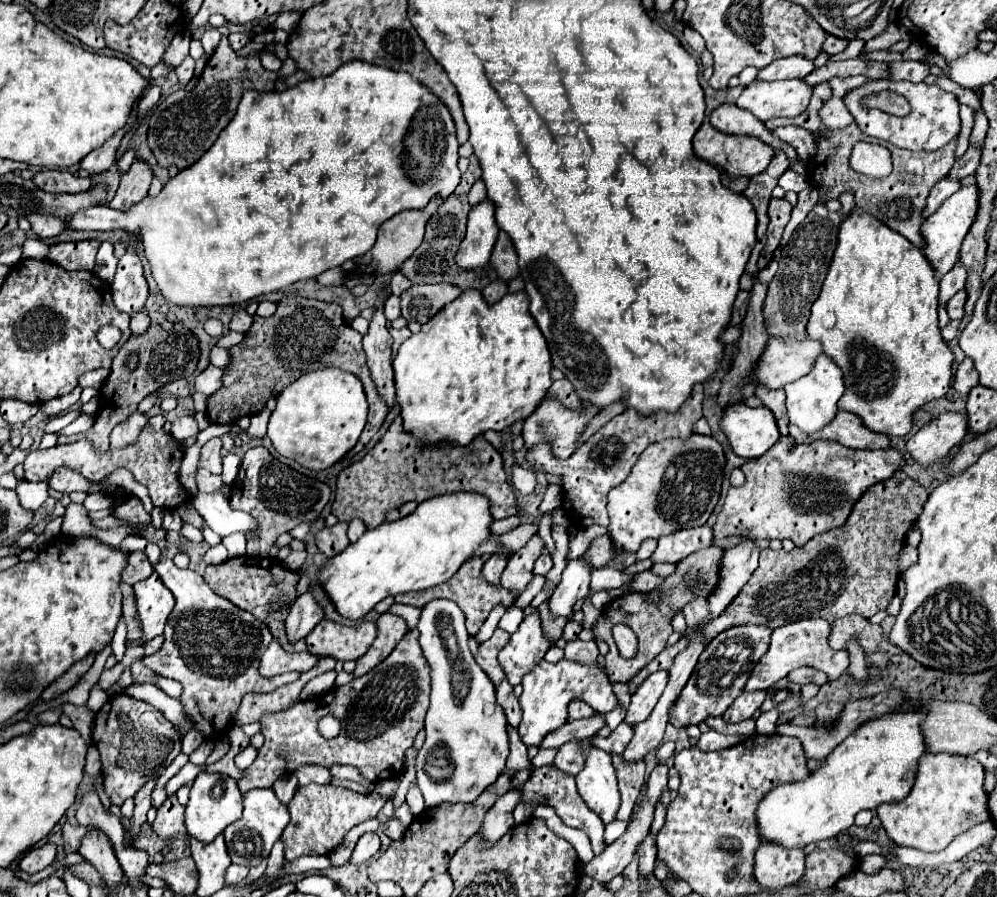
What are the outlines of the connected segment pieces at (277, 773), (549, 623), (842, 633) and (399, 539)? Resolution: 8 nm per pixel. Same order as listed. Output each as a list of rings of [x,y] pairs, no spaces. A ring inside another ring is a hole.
[[[412,629],[404,635],[404,639],[396,645],[396,649],[388,657],[366,675],[354,677],[348,685],[336,687],[318,699],[298,701],[294,707],[286,711],[264,715],[260,723],[262,723],[262,735],[266,737],[266,741],[260,747],[256,761],[244,771],[244,777],[238,781],[240,791],[246,793],[256,787],[272,787],[272,783],[278,777],[282,777],[284,773],[292,773],[302,763],[318,763],[324,767],[330,767],[332,763],[352,765],[360,771],[360,775],[368,783],[376,783],[384,779],[384,775],[398,775],[404,765],[406,749],[412,747],[416,733],[424,727],[428,705],[430,705],[430,665],[426,663],[426,657],[420,649],[418,629]],[[324,715],[334,715],[340,721],[342,729],[336,739],[324,739],[320,735],[318,719],[322,719]]]
[[[548,600],[542,603],[538,609],[542,621],[542,627],[546,629],[546,635],[552,639],[552,641],[558,641],[560,635],[562,635],[562,629],[566,625],[568,619],[566,617],[552,617],[552,611],[548,608]]]
[[[846,615],[832,623],[830,633],[830,645],[846,649],[846,643],[850,639],[856,639],[862,649],[866,649],[866,655],[872,655],[874,649],[878,649],[882,641],[882,627],[872,625],[868,619],[858,615]]]
[[[458,491],[426,499],[416,507],[414,513],[394,523],[382,523],[376,529],[368,529],[356,543],[350,543],[342,553],[338,553],[326,563],[318,581],[334,601],[340,615],[348,619],[362,619],[378,601],[382,601],[388,595],[422,591],[454,577],[462,563],[466,563],[472,557],[472,553],[490,539],[492,521],[494,519],[490,513],[490,499],[482,497],[480,493]]]

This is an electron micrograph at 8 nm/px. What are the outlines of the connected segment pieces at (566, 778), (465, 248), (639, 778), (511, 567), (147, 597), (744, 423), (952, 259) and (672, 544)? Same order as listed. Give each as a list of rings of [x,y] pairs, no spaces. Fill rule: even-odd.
[[[540,767],[540,769],[534,769],[534,773],[530,775],[530,779],[520,785],[522,789],[522,801],[524,803],[530,803],[530,801],[536,801],[536,803],[542,803],[544,799],[548,799],[548,805],[552,805],[558,813],[558,817],[568,825],[568,827],[576,827],[576,829],[582,829],[590,841],[592,841],[592,851],[594,855],[600,855],[606,847],[604,843],[604,823],[602,819],[592,811],[588,809],[588,805],[582,801],[582,797],[578,795],[576,791],[576,783],[574,783],[574,777],[572,775],[566,775],[554,767]]]
[[[484,199],[470,209],[468,233],[456,253],[456,261],[462,269],[484,267],[490,261],[490,253],[500,231],[494,213],[494,203],[490,199]]]
[[[622,755],[612,757],[614,767],[616,767],[616,777],[618,777],[618,789],[620,789],[620,809],[616,813],[616,819],[628,821],[634,809],[634,803],[640,795],[640,789],[644,785],[644,775],[646,775],[646,761],[626,761]]]
[[[534,535],[522,549],[518,549],[514,553],[514,557],[510,557],[504,573],[502,573],[502,587],[510,589],[516,597],[528,587],[528,583],[532,581],[532,567],[534,561],[540,557],[544,547],[544,541]]]
[[[154,571],[148,579],[134,585],[138,617],[142,621],[142,641],[150,641],[156,635],[162,635],[166,619],[174,609],[175,599],[171,591],[158,579]]]
[[[744,403],[730,405],[722,417],[722,429],[734,453],[746,459],[762,457],[780,439],[776,417],[768,407],[752,409]]]
[[[966,185],[960,187],[960,191],[956,191],[952,197],[948,197],[936,213],[932,213],[926,223],[922,225],[922,235],[926,239],[926,249],[924,255],[928,257],[928,261],[932,263],[932,267],[944,275],[948,273],[960,259],[960,247],[962,241],[966,237],[966,233],[970,231],[976,215],[978,215],[978,207],[980,207],[980,191],[978,185]]]
[[[708,525],[692,527],[692,529],[680,529],[676,533],[664,535],[658,539],[658,547],[652,553],[654,563],[678,563],[690,553],[698,549],[706,549],[714,541],[714,531]]]

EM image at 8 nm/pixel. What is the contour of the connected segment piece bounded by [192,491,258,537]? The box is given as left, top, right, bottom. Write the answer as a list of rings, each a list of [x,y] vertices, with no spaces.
[[[222,491],[212,493],[198,493],[192,499],[194,509],[204,517],[206,525],[218,533],[220,537],[226,537],[230,533],[256,533],[256,521],[242,511],[232,511],[228,505],[228,497]]]

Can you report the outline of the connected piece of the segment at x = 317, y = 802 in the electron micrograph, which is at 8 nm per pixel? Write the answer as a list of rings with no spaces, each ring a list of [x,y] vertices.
[[[310,783],[306,787],[298,787],[292,801],[288,803],[290,823],[282,835],[286,859],[294,861],[302,855],[328,855],[344,841],[346,833],[352,827],[376,817],[384,803],[386,797],[380,797],[376,793],[356,793],[352,789],[336,785]]]

